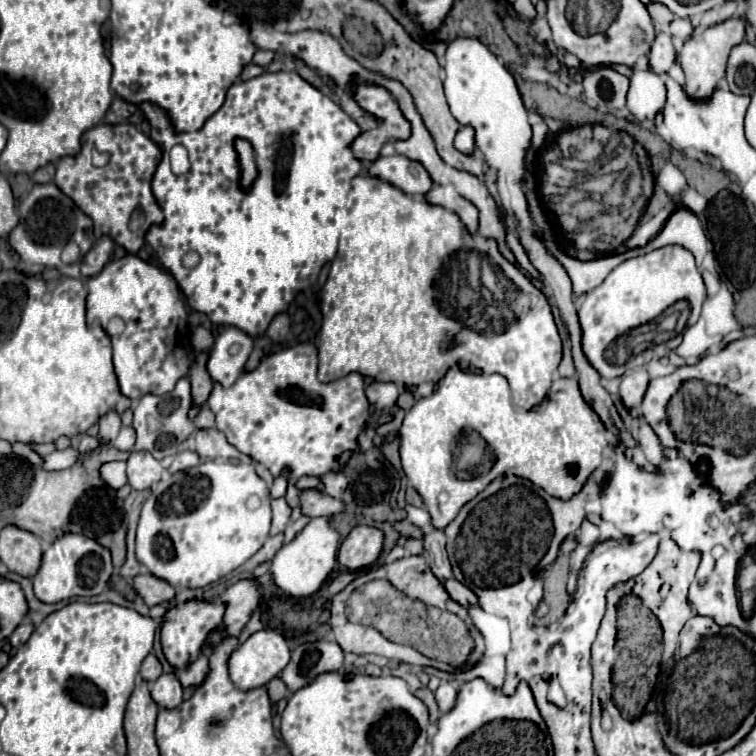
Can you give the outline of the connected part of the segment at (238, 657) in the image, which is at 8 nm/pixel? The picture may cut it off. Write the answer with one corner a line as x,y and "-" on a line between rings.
263,629
253,633
243,645
237,647
237,651
233,651
229,659
229,675
235,687
241,691
265,687
271,679
275,679
283,671
283,667
287,667
289,659
291,659
291,651
287,647
285,637
273,629

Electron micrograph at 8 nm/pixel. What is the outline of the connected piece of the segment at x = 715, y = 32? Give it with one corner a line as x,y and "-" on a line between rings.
733,17
733,19
727,19
713,27
707,27
703,33
691,35
685,41
679,57
681,57
681,67
683,67
685,79
687,79
685,89
691,97
701,99
701,97
709,97
713,93
713,89
717,87
717,81
725,75
725,63
727,63
731,49
745,41
745,25
747,25
745,19

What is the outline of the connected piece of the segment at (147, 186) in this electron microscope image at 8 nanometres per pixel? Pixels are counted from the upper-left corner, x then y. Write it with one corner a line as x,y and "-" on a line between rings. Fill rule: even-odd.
131,123
117,125
95,125
85,135
83,149
75,157
63,157
57,163
55,185
75,201
75,205
93,219
95,237
109,235
115,245
121,245
127,253
137,253
145,235
153,225
163,223
163,211
157,205
151,179
155,175
155,167
163,157
161,149
141,131
137,131
-
91,149
101,153
109,153
109,163
103,167
95,167
91,163

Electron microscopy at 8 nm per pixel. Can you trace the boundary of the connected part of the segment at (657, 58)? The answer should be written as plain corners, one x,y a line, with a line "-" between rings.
659,33
651,45
651,51
649,51
651,71
655,71
659,75
667,73
673,63
675,63
675,47
673,47
671,35

